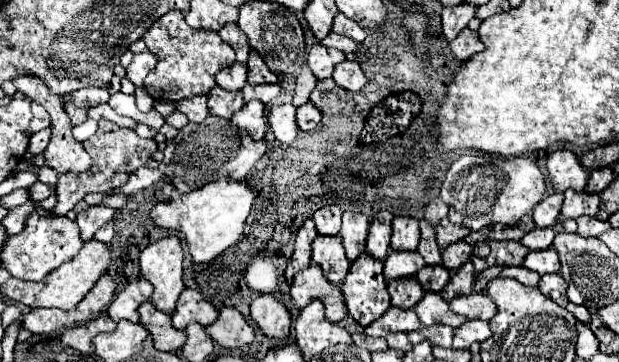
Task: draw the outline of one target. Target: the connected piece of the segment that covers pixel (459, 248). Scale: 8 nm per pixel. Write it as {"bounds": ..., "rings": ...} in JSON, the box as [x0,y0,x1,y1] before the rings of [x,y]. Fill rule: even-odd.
{"bounds":[442,242,472,272],"rings":[[[456,242],[456,244],[452,244],[452,246],[448,246],[448,248],[442,250],[442,264],[444,264],[450,272],[454,272],[454,270],[458,270],[464,262],[470,260],[470,254],[472,254],[472,246],[470,246],[470,244],[466,244],[466,242]]]}

